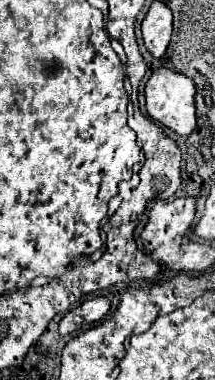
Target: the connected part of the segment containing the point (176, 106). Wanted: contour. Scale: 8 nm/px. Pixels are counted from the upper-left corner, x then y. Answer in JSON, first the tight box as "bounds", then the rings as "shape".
{"bounds":[145,66,197,136],"shape":[[[161,66],[161,68],[153,70],[153,74],[149,76],[149,80],[145,84],[147,112],[151,118],[155,118],[157,122],[175,130],[179,136],[189,136],[195,128],[195,94],[197,94],[195,82],[189,76]]]}

